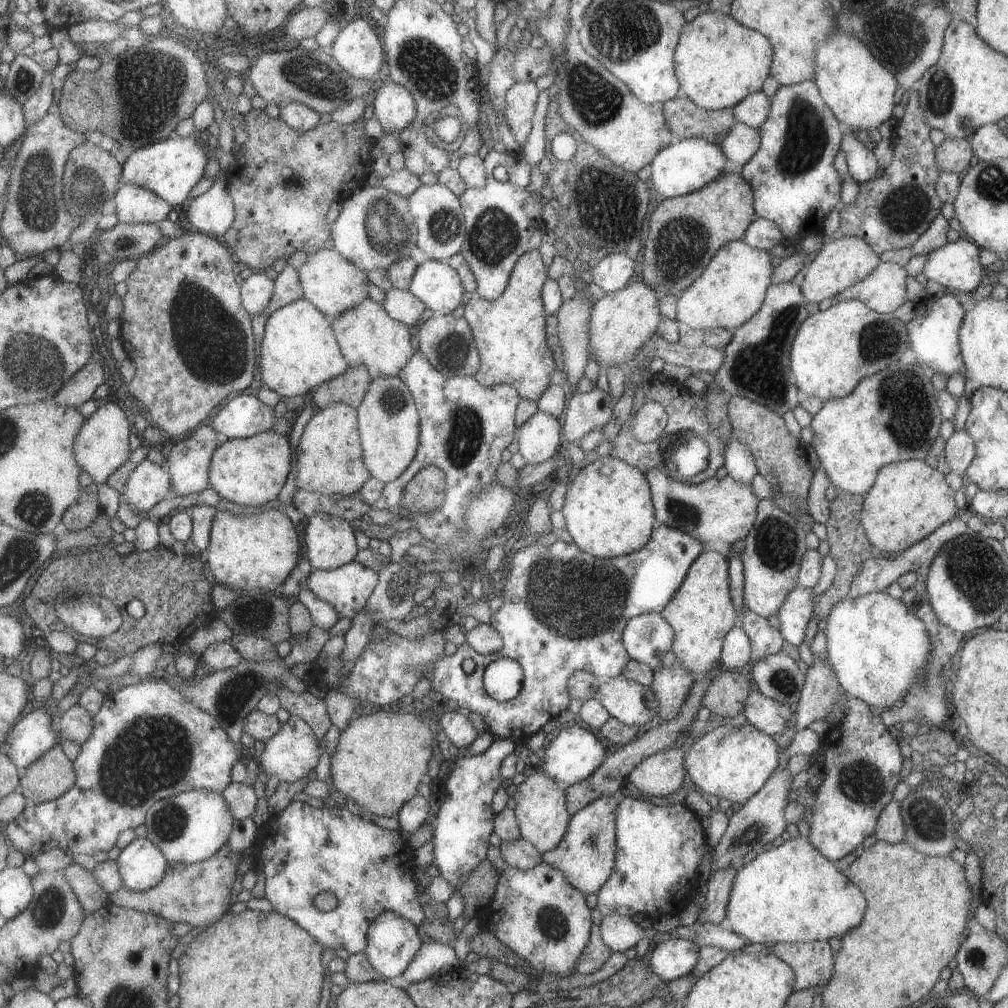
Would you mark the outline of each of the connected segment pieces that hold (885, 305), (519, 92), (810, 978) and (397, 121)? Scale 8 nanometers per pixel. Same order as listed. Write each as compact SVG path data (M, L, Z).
M879 263L862 281L842 290L833 302L859 299L871 310L891 313L906 301L905 267L898 263Z
M517 81L509 90L506 90L504 118L519 150L527 140L532 127L538 92L535 81Z
M826 940L808 943L775 943L771 952L794 972L793 990L810 989L832 977L834 955Z
M389 80L374 92L374 118L383 133L401 132L417 113L414 97L405 87Z

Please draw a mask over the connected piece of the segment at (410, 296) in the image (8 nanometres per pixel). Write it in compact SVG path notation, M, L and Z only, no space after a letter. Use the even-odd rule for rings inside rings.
M391 288L384 292L382 306L392 319L411 327L419 320L426 306L412 292Z

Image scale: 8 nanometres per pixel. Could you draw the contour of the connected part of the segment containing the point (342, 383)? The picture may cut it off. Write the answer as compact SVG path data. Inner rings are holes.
M365 365L349 368L345 374L319 385L310 400L317 410L333 403L347 403L358 409L369 392L371 381L370 370Z

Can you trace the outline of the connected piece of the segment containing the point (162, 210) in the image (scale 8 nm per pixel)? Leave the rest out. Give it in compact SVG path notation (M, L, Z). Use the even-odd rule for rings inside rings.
M122 183L115 192L116 214L119 222L155 223L165 220L173 205L153 191Z

